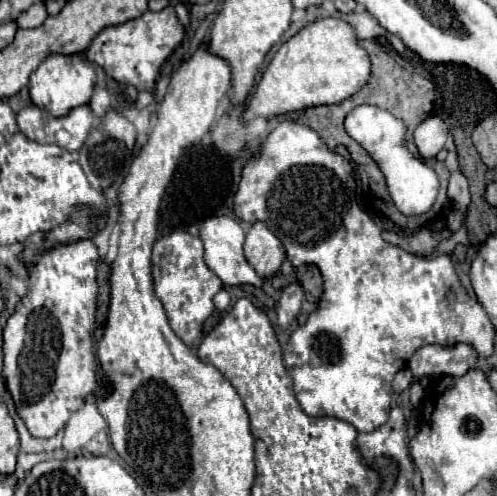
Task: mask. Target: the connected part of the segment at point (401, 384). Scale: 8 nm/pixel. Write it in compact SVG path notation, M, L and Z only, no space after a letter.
M402 369L402 371L396 373L396 377L394 377L394 381L392 381L392 387L394 387L396 393L402 393L404 389L410 387L410 383L412 383L410 371L408 371L408 369Z

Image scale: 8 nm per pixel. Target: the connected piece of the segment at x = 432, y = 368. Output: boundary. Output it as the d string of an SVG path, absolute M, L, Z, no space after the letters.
M424 345L408 361L408 369L416 379L424 375L460 377L478 361L478 351L472 345Z

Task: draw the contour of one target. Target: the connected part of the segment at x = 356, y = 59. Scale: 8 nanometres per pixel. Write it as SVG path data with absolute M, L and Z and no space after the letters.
M324 17L308 23L278 49L264 71L242 121L250 123L256 117L272 119L306 107L340 103L366 85L370 67L370 57L360 45L350 23L336 17Z

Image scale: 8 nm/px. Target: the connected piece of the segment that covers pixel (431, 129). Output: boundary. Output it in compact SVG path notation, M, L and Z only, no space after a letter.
M440 117L424 119L414 131L414 143L418 147L420 157L424 159L436 157L436 153L444 147L446 137L448 137L448 127Z

